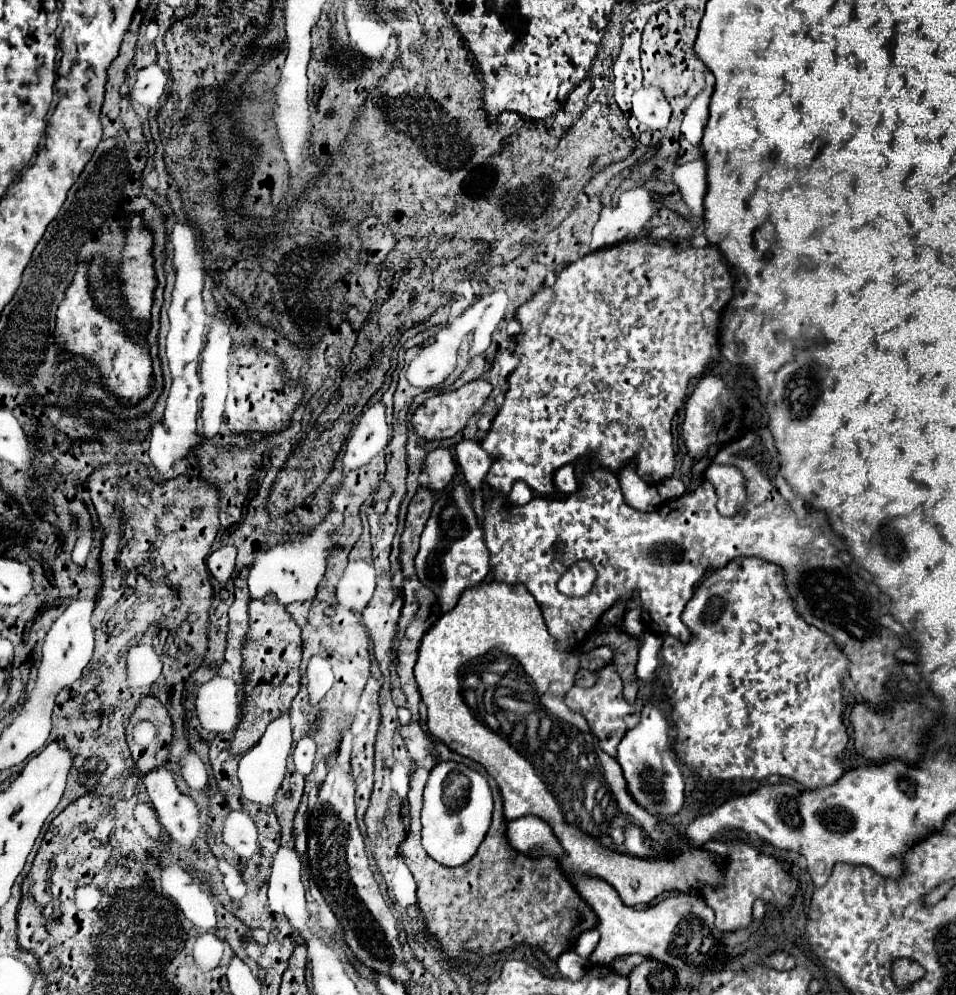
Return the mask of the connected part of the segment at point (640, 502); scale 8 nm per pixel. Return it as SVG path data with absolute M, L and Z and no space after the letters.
M628 463L624 471L620 471L618 475L620 479L620 485L622 485L622 491L624 491L624 497L626 497L626 503L638 511L656 511L662 503L662 497L658 495L656 487L654 485L648 485L644 483L634 467Z

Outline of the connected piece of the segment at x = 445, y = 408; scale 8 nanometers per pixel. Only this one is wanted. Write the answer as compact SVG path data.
M476 379L476 381L470 381L466 383L464 387L456 389L456 391L450 391L450 393L440 393L436 397L430 397L426 399L418 409L416 413L412 415L412 427L414 427L414 433L426 441L434 441L434 439L450 439L454 437L458 431L462 431L468 423L468 419L480 411L480 407L486 403L488 395L492 393L492 385L486 381L486 379Z

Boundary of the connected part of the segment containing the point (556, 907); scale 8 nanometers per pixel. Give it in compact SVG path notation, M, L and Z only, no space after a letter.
M420 587L416 591L416 599L420 603L418 613L408 625L404 639L398 645L398 677L400 687L406 695L406 707L412 713L412 723L408 727L400 727L400 735L404 745L416 763L416 769L410 777L408 805L410 805L410 829L400 847L400 855L404 857L414 881L418 883L418 907L422 909L424 923L428 933L440 943L440 947L448 953L448 957L458 957L460 951L474 951L478 955L492 955L512 945L532 945L542 949L550 959L558 959L560 953L572 949L576 945L578 933L594 929L598 917L592 907L578 895L574 887L570 887L564 873L558 865L540 857L534 859L530 855L522 855L514 851L506 839L506 817L502 811L502 799L498 787L492 789L494 795L494 815L492 825L478 849L478 855L464 863L462 867L442 867L438 865L420 845L420 809L422 809L422 789L428 781L430 771L440 761L462 761L458 753L452 753L446 745L434 743L422 731L418 723L418 707L420 693L414 679L414 663L418 659L418 647L424 633L438 621L442 615L436 595L428 587Z

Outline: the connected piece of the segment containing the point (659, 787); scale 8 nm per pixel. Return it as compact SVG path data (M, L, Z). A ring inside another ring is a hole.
M648 703L642 709L640 723L634 729L630 729L620 741L616 755L616 761L624 771L628 791L632 793L638 805L642 805L656 817L676 815L684 803L684 781L676 761L676 753L672 751L672 743L668 739L668 727L670 723L664 717L664 713Z

